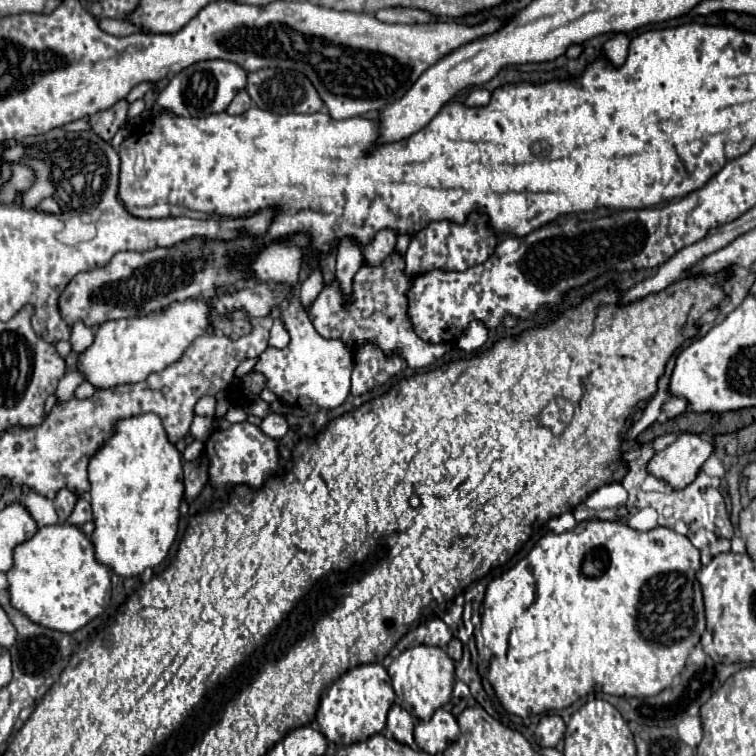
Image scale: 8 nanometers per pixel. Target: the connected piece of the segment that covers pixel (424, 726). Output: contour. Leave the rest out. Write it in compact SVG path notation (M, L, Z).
M437 709L429 721L419 721L415 727L415 743L429 755L445 751L459 735L457 719L445 709Z

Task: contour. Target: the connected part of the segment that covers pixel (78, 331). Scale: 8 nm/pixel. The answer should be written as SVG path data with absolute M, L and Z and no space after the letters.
M75 321L73 323L71 337L69 337L72 351L75 351L75 353L83 353L93 343L93 339L95 339L95 327L85 325L83 321Z

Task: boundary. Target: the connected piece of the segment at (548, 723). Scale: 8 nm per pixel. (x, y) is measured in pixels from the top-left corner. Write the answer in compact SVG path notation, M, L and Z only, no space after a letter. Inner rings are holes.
M559 715L541 717L537 731L535 731L543 747L555 747L563 739L563 733L565 733L565 723Z

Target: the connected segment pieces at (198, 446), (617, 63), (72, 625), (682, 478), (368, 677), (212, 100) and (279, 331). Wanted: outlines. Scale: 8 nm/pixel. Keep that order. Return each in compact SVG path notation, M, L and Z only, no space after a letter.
M193 441L193 443L187 445L185 451L183 451L183 459L185 459L185 461L195 461L195 459L199 459L201 455L203 455L203 443L201 443L201 441Z
M615 35L603 45L603 59L607 59L613 67L621 67L627 59L629 39L625 35Z
M67 523L41 527L27 543L21 543L15 549L15 563L13 569L7 573L7 579L11 585L9 593L13 607L23 611L23 615L27 615L31 621L63 633L73 633L97 615L101 615L105 609L105 599L111 593L109 569L95 559L93 541L81 531L81 527Z
M683 433L675 443L655 453L647 469L651 475L667 481L673 489L691 485L701 471L701 465L713 455L715 445L695 433Z
M359 665L355 671L345 673L337 679L321 697L321 705L317 711L319 731L327 737L327 741L335 745L351 745L357 741L365 741L375 733L385 729L385 719L389 707L395 703L395 691L391 687L391 677L387 675L383 665Z
M213 59L213 61L195 63L183 69L181 73L177 73L169 81L169 85L159 93L153 107L153 115L161 111L169 111L177 117L207 117L213 113L223 113L237 95L237 91L245 87L245 83L247 83L247 73L231 61Z
M271 327L271 339L269 339L269 345L273 347L285 347L289 343L289 335L285 331L285 327Z

